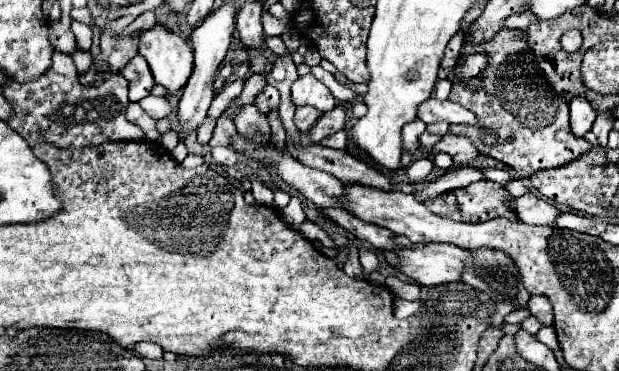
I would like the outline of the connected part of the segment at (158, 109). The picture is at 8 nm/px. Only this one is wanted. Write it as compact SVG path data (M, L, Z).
M146 96L142 98L142 102L138 102L154 120L160 120L160 118L166 118L172 110L170 102L166 98L156 98L156 96Z

